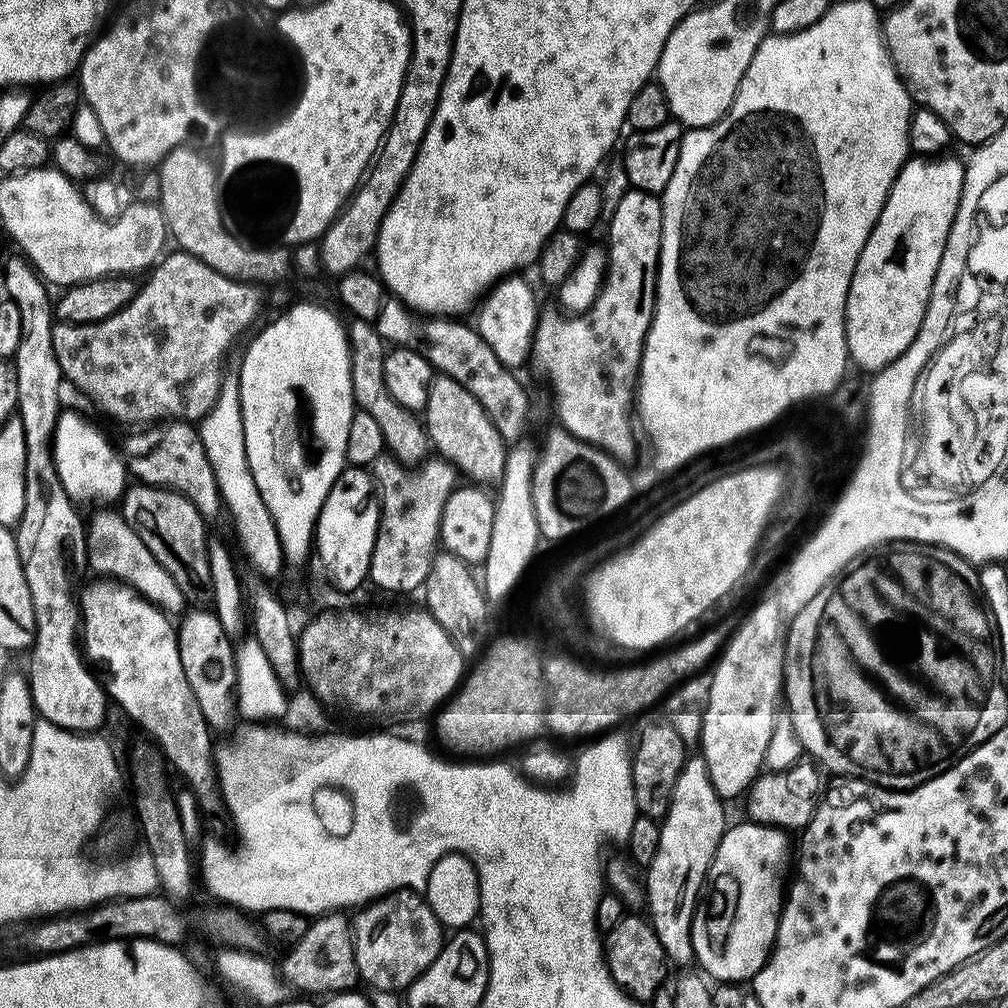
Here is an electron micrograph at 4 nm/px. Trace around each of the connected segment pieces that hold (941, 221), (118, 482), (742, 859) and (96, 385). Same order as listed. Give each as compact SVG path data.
M948 155L906 161L882 206L882 214L878 214L878 222L874 222L874 230L870 230L870 238L866 238L866 246L862 246L858 266L854 266L844 311L844 333L851 363L865 368L868 374L882 371L899 358L910 342L914 342L924 321L938 274L938 262L942 262L942 250L946 250L946 238L960 208L964 185L965 161Z
M61 411L55 426L52 456L55 458L59 480L75 503L96 500L94 503L112 504L119 501L127 491L130 474L121 453L114 450L96 427L74 412Z
M743 823L733 828L731 825L720 839L711 866L714 876L716 872L716 881L708 896L708 908L701 907L692 918L692 954L695 963L700 963L705 968L703 971L716 982L751 982L764 969L776 942L780 913L786 899L786 888L780 885L780 875L784 867L790 864L788 840L784 837L787 835L779 828Z
M179 250L170 252L147 273L147 276L149 275L148 281L139 285L134 299L122 310L118 310L118 314L93 324L61 324L56 322L52 326L54 358L58 358L61 377L67 383L69 380L78 391L85 392L106 415L113 416L120 424L152 424L155 420L160 420L159 422L171 422L174 420L199 422L203 420L208 411L216 404L220 388L224 384L226 375L224 359L227 358L228 351L235 346L236 339L255 322L256 315L260 312L261 289L257 285L243 284L241 280L226 278L226 274L218 274L218 270L210 270L210 266L206 266L206 262L194 258L188 252Z

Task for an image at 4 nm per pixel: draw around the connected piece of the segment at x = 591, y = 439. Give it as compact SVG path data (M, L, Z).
M628 190L617 202L612 221L608 224L607 272L596 301L580 315L565 314L556 306L545 312L543 309L536 317L536 333L532 335L530 365L534 371L541 372L556 391L559 427L569 436L601 448L621 462L629 462L636 456L634 401L644 343L648 331L652 329L652 316L656 312L656 271L660 269L663 225L664 205L661 197L651 192Z

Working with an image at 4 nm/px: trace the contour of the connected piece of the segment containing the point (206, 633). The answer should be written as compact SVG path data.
M185 611L180 624L176 628L178 642L178 658L182 658L182 670L186 670L186 682L190 682L190 690L208 719L209 725L224 724L234 716L236 708L236 651L233 641L222 630L222 622L218 622L215 611Z

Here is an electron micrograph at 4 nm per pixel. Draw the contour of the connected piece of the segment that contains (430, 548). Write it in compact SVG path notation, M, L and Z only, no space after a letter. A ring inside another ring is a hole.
M443 458L429 459L413 471L416 472L413 476L405 465L395 462L389 465L388 473L378 480L382 515L368 574L371 583L376 583L384 592L412 592L415 588L417 591L433 562L440 534L440 514L446 498L457 487L458 473Z

